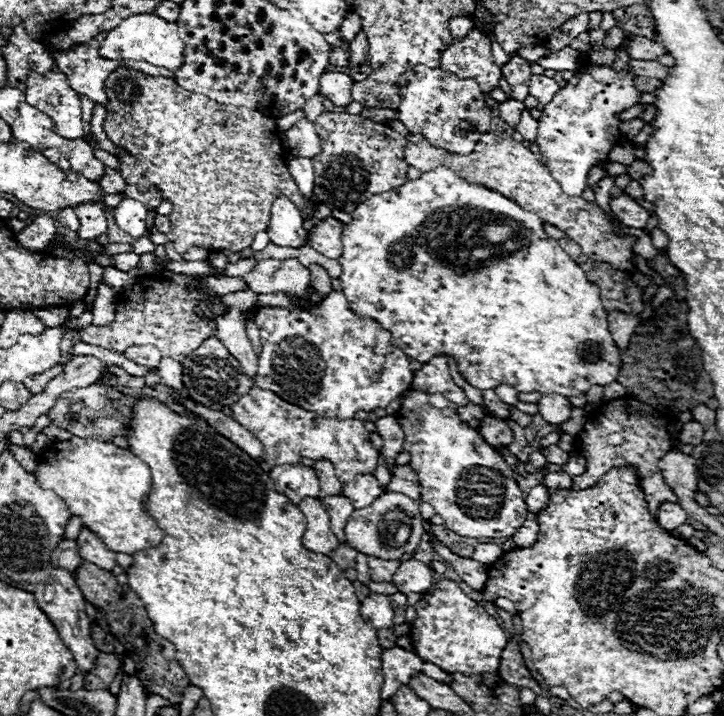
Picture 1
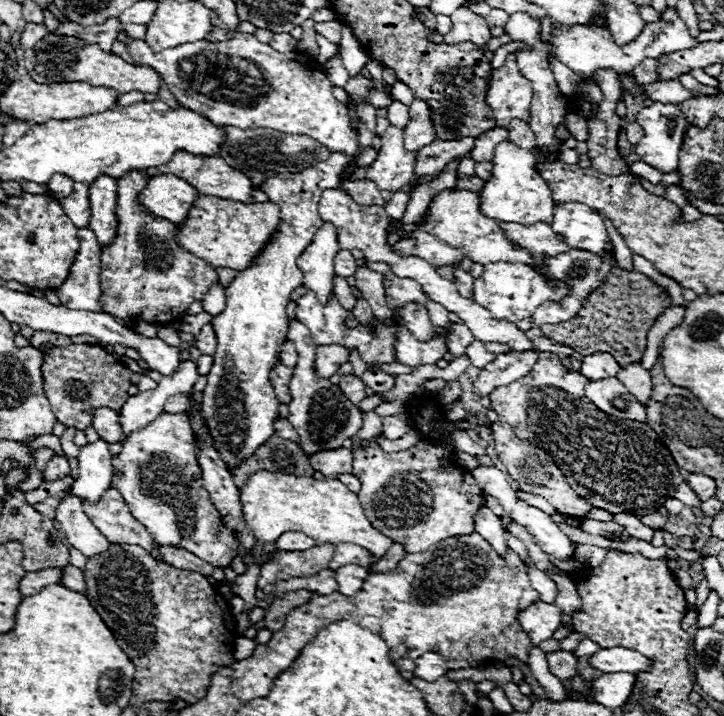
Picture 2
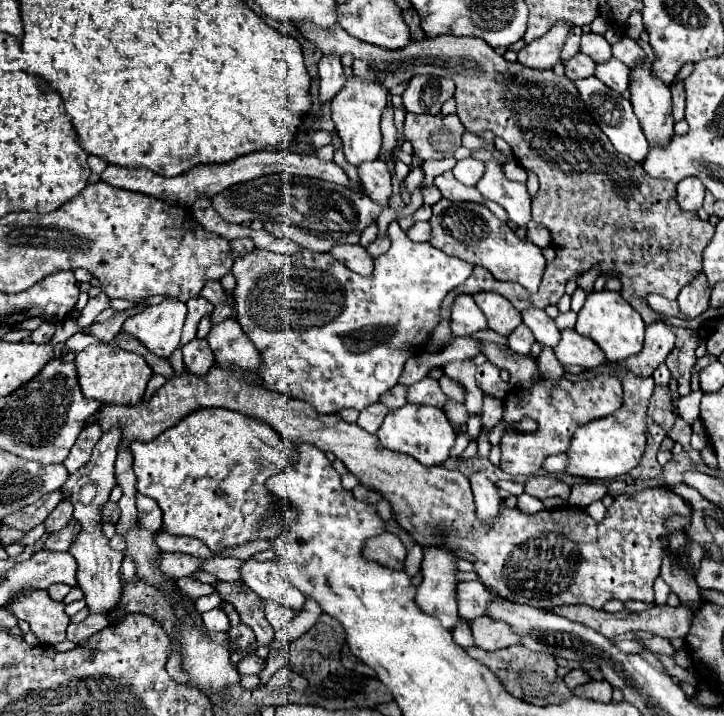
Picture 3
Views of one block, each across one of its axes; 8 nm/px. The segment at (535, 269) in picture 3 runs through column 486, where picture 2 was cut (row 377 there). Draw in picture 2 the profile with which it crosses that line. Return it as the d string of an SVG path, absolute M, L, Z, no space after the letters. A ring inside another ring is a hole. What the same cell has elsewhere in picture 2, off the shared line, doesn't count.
M334 152L330 160L306 168L306 172L274 176L260 186L270 202L280 206L282 222L258 260L250 268L238 272L234 282L226 288L226 310L210 320L218 336L218 348L214 352L212 370L208 372L208 386L204 388L202 416L218 446L218 454L230 470L238 468L242 460L248 460L248 456L274 434L274 420L280 416L280 400L276 400L278 396L270 382L270 370L280 364L278 352L288 332L286 304L290 302L292 290L302 284L296 258L306 250L322 226L318 214L322 192L340 186L338 172L346 164L348 158Z

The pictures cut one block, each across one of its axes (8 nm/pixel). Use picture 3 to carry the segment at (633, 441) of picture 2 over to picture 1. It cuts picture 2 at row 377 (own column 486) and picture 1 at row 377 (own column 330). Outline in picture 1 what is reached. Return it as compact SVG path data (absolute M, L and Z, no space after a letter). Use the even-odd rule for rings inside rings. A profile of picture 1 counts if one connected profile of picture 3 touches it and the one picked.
M434 356L430 362L422 364L422 370L414 372L414 380L410 388L428 394L442 394L446 400L454 402L456 406L466 406L470 402L464 390L454 384L444 356Z

